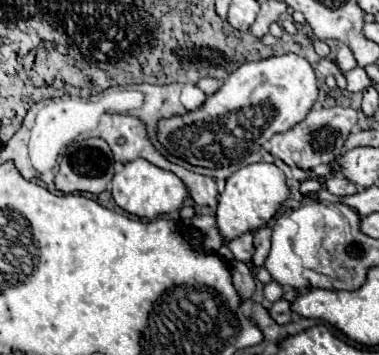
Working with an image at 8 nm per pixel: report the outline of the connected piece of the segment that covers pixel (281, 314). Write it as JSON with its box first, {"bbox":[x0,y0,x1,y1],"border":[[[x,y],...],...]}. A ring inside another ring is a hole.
{"bbox":[268,299,292,325],"border":[[[280,299],[280,301],[272,303],[272,307],[268,309],[268,313],[270,313],[270,317],[272,317],[278,325],[284,325],[284,323],[290,321],[290,315],[292,315],[292,311],[290,311],[290,303],[284,301],[284,299]]]}

